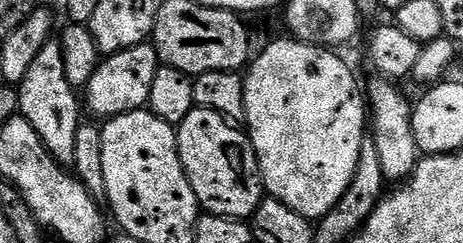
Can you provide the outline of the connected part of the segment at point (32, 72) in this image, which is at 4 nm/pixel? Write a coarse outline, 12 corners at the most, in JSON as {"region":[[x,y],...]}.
{"region":[[48,39],[17,85],[19,113],[74,166],[81,97]]}

